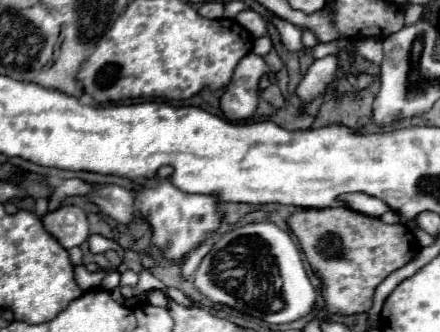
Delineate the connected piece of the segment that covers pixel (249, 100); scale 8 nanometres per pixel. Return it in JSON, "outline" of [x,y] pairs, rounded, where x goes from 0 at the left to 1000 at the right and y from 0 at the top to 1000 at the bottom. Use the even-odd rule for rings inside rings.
{"outline":[[[566,160],[543,184],[530,238],[502,292],[502,334],[520,364],[548,370],[575,352],[589,310],[584,250],[602,220],[611,220],[611,202],[598,172],[580,160]]]}

